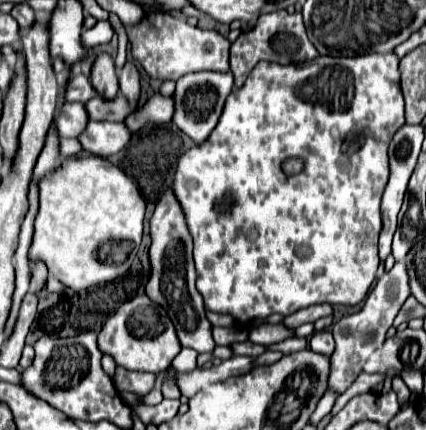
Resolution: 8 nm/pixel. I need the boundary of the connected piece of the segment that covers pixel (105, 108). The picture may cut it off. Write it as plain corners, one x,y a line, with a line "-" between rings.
122,93
114,101
104,101
102,97
92,97
84,103
88,117
94,121
122,121
128,113
132,113
132,107
124,99

